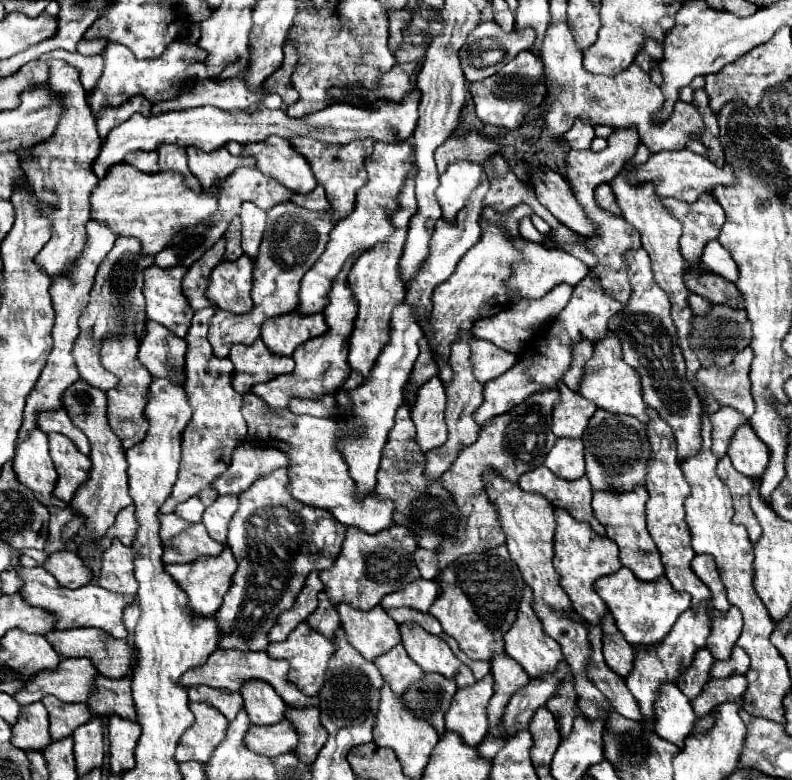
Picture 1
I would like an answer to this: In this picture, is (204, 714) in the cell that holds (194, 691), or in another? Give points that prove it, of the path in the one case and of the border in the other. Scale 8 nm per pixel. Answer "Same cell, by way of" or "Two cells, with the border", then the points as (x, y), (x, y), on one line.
Two cells, with the border (190, 703), (199, 701), (205, 704), (209, 704), (209, 706), (213, 706), (213, 708), (216, 708), (229, 721)

